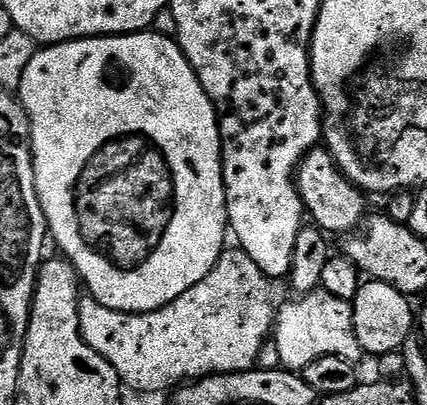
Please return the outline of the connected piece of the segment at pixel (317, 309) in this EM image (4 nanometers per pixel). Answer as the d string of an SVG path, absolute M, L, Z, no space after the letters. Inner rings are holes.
M321 286L314 292L305 292L298 298L291 299L295 300L278 309L273 325L273 343L277 346L282 367L302 373L303 368L309 366L309 362L317 362L317 358L336 356L355 362L358 361L358 356L364 355L353 326L352 301L337 298Z

